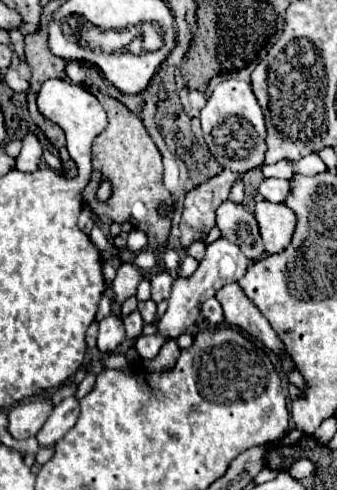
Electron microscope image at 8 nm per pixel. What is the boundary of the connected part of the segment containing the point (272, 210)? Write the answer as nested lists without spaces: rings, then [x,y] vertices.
[[[258,201],[254,207],[254,217],[268,255],[280,253],[290,245],[296,227],[296,215],[292,209],[288,209],[284,203]]]

